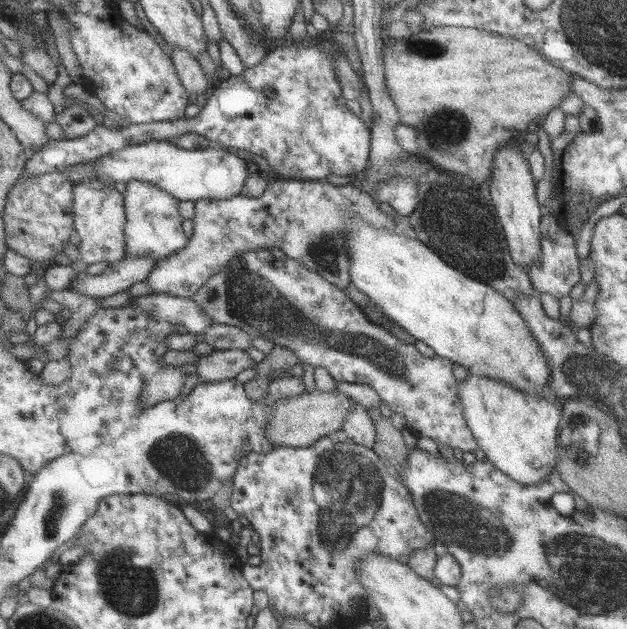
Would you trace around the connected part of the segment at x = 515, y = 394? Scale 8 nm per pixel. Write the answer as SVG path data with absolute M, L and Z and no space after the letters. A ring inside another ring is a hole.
M470 373L463 382L457 382L457 398L462 405L466 426L476 439L477 448L484 452L486 460L490 461L500 472L508 475L517 483L529 485L538 483L556 468L561 401L553 402L545 398L537 398L498 380L471 376Z

